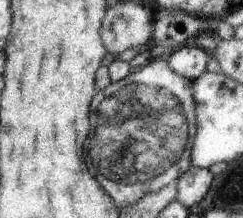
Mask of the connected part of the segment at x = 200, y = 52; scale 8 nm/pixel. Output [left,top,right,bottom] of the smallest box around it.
[167,44,209,80]

